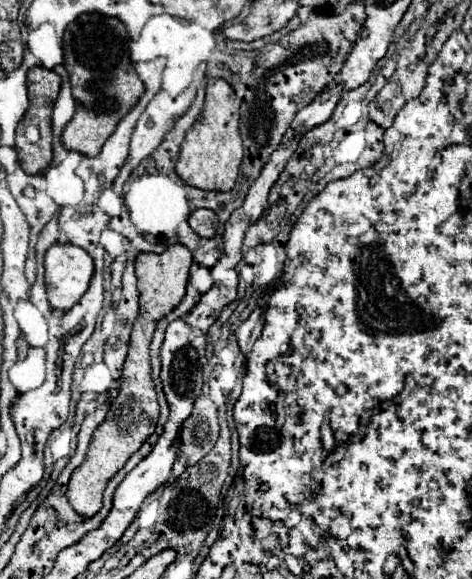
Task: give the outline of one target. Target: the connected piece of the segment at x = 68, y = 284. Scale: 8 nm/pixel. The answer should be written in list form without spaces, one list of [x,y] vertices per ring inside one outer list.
[[[55,243],[45,253],[47,297],[55,309],[71,309],[89,289],[93,277],[91,255],[73,243]]]

